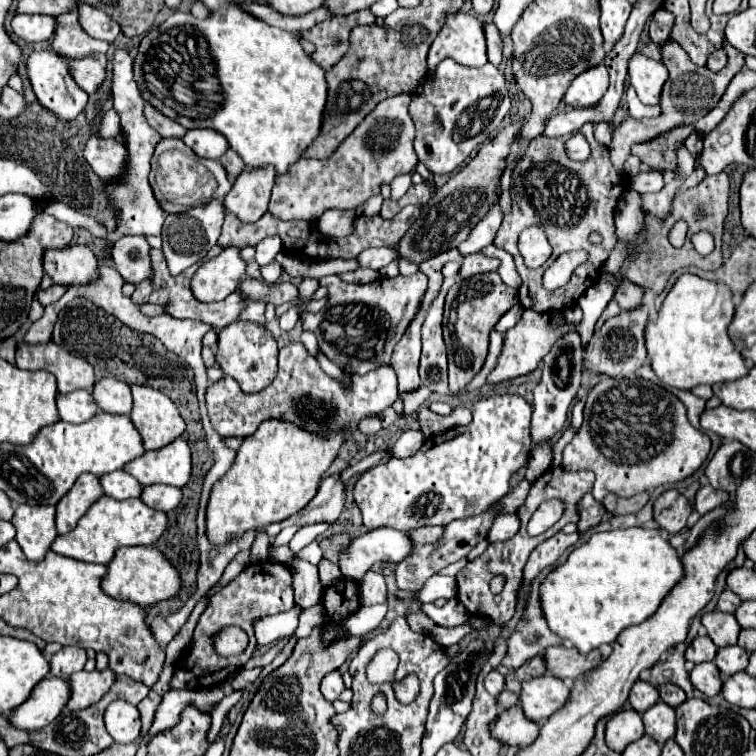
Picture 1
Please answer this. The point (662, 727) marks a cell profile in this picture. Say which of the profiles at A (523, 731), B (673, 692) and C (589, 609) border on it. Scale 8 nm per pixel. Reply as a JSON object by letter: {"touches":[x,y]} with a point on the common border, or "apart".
{"A":"apart","B":{"touches":[667,704]},"C":"apart"}

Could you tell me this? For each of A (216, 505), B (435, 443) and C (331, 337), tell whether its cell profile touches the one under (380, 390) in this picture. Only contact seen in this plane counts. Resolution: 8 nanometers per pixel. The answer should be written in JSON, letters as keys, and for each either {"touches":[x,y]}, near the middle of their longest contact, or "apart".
{"A":{"touches":[297,425]},"B":"apart","C":{"touches":[370,371]}}

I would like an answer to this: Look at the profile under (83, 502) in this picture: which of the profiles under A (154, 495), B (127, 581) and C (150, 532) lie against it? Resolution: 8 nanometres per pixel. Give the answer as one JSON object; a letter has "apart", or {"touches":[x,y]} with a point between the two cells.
{"A":"apart","B":"apart","C":{"touches":[81,517]}}

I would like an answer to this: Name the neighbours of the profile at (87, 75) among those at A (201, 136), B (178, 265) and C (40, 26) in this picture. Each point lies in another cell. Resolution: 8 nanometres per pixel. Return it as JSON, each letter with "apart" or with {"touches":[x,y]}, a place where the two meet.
{"A":"apart","B":"apart","C":"apart"}

